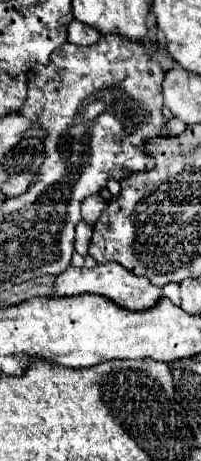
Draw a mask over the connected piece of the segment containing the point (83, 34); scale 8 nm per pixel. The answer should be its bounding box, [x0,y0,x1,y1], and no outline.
[68,21,100,45]

